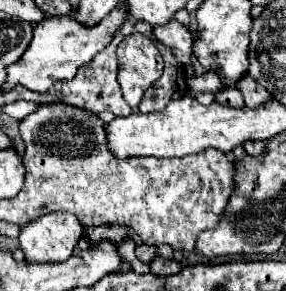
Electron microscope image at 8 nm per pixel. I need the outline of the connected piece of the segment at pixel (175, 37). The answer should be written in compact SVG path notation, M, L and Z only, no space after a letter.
M173 19L173 23L167 23L165 27L153 27L153 35L167 45L175 59L183 65L189 67L191 65L191 57L193 57L193 37L187 31L185 25L181 25L177 19Z

